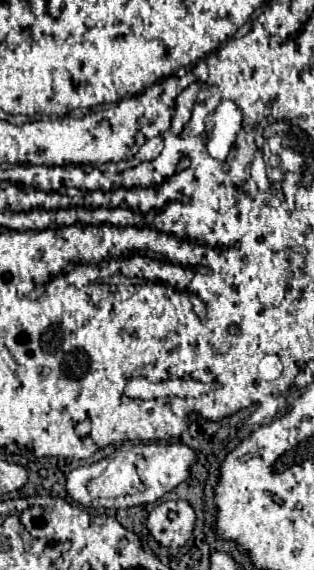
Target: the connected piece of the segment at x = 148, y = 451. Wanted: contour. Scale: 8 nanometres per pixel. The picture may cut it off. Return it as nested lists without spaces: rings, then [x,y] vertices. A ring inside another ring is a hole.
[[[150,444],[144,446],[144,464],[140,466],[140,470],[144,470],[144,484],[146,490],[142,492],[142,500],[138,500],[138,504],[150,504],[160,500],[164,494],[172,492],[178,484],[182,484],[188,476],[190,476],[190,466],[196,464],[198,454],[196,450],[192,450],[186,444]]]

